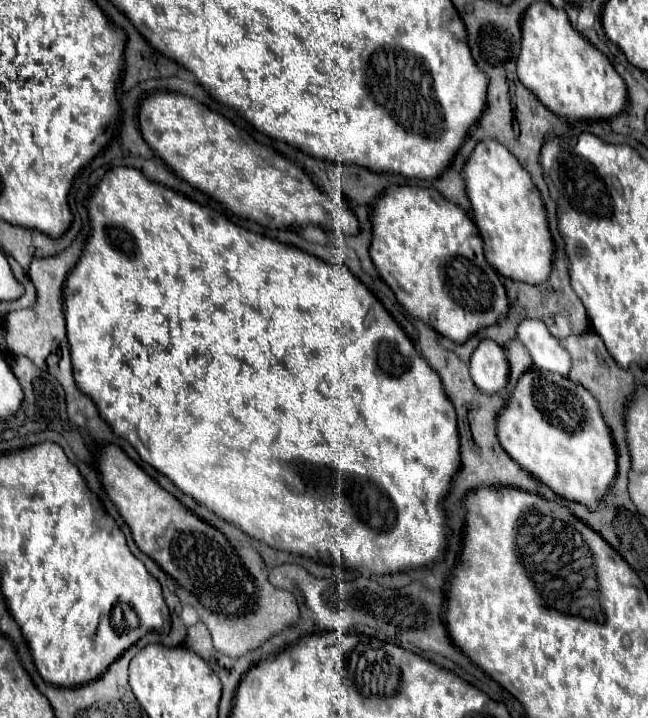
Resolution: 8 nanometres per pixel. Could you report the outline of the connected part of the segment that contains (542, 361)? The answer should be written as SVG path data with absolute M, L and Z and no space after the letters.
M539 319L521 321L521 325L517 327L517 341L527 349L537 369L559 375L569 373L571 359L567 351L563 351L561 343L547 331L543 321Z

